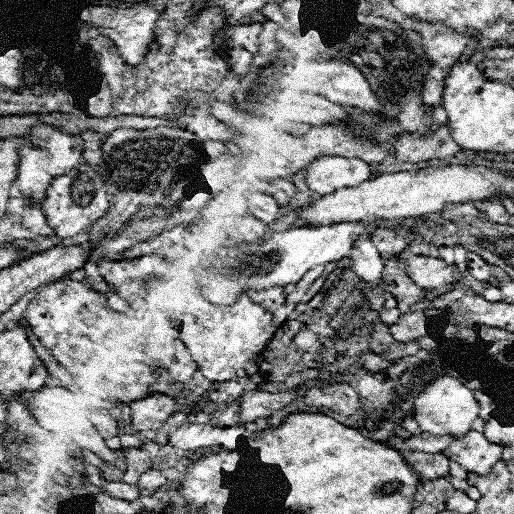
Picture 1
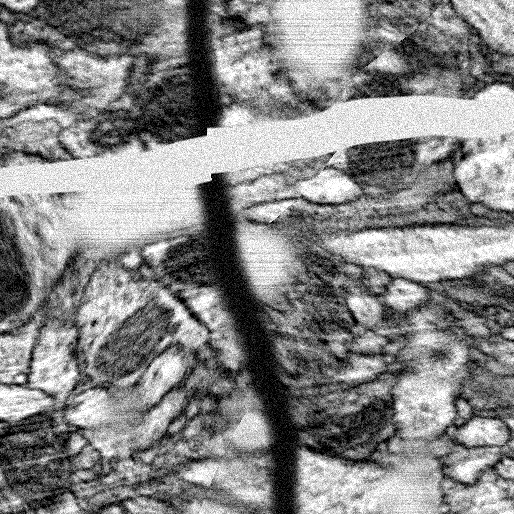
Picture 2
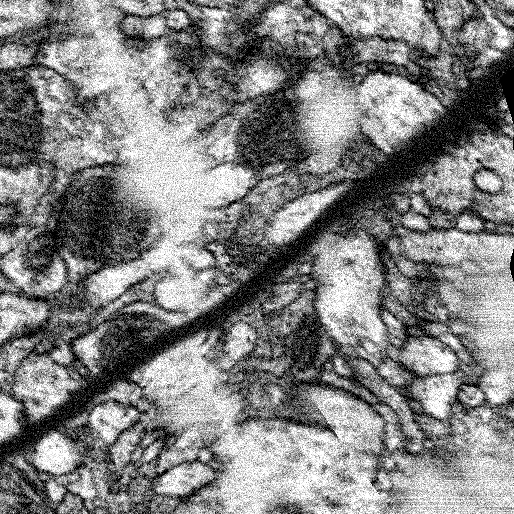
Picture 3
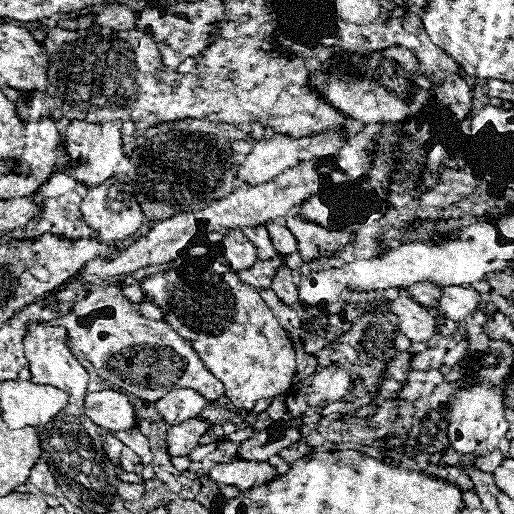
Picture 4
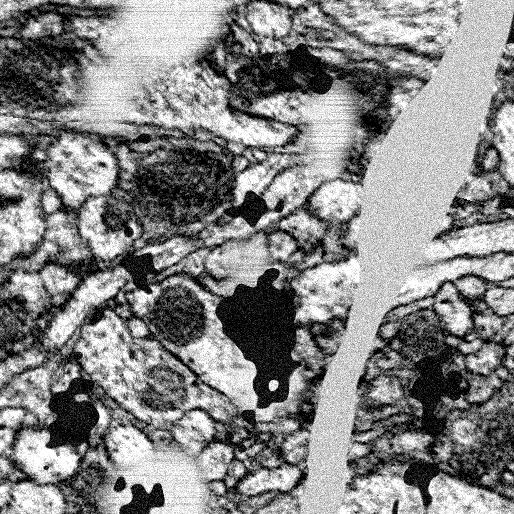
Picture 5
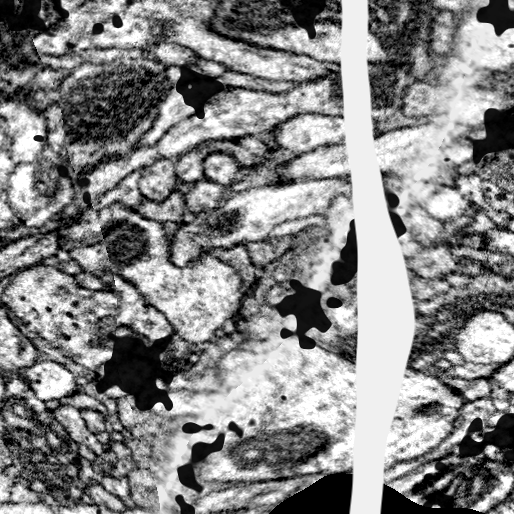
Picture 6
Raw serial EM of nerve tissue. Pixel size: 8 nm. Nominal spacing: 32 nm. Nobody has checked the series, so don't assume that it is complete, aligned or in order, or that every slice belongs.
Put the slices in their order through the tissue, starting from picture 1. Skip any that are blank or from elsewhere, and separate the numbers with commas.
1, 6, 5, 4, 2, 3

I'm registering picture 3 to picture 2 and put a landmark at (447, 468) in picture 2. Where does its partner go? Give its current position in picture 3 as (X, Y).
(412, 401)

